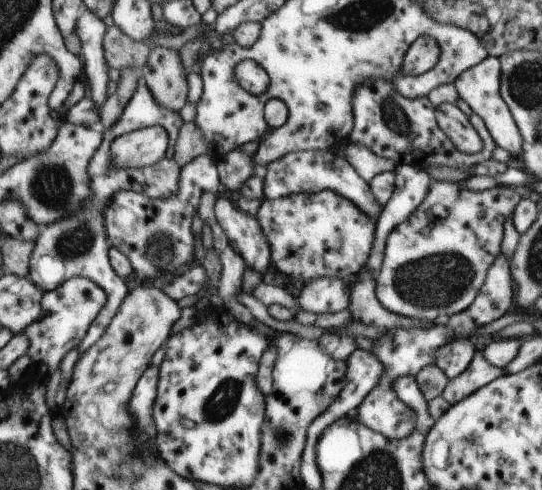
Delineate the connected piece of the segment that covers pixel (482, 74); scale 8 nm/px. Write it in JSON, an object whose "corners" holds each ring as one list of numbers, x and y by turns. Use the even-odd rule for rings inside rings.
{"corners":[[487,56,480,64,476,64,473,68,462,72,452,84,458,97,468,104,474,115,478,115,482,119,482,123,484,123,490,137,492,137,495,147,506,151,508,155,515,156,522,151,522,139,508,107,499,95,499,75,499,59]]}

